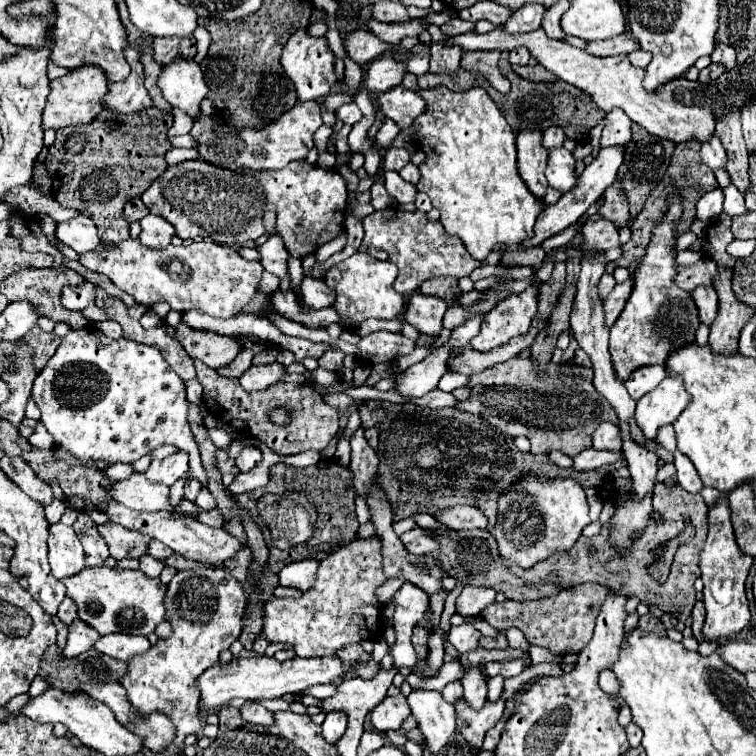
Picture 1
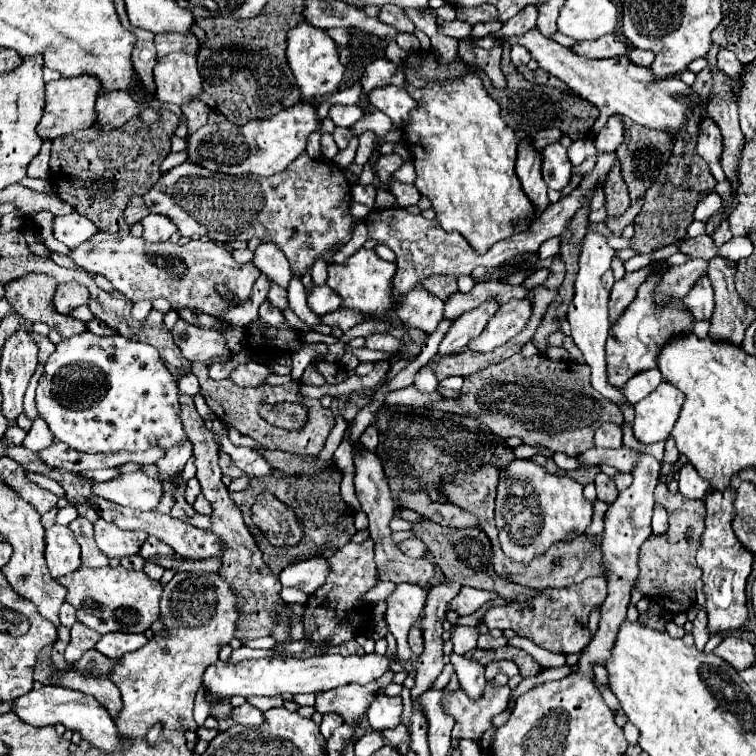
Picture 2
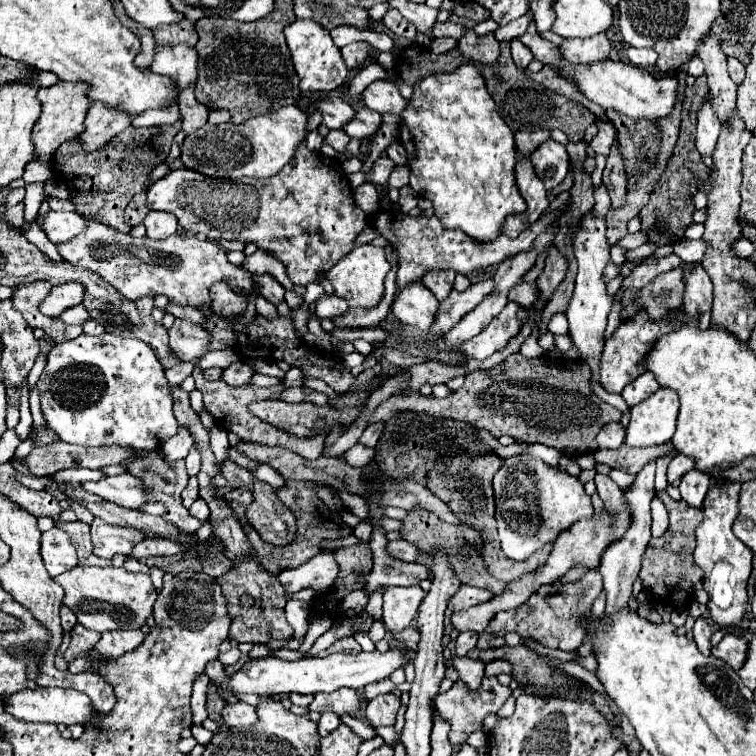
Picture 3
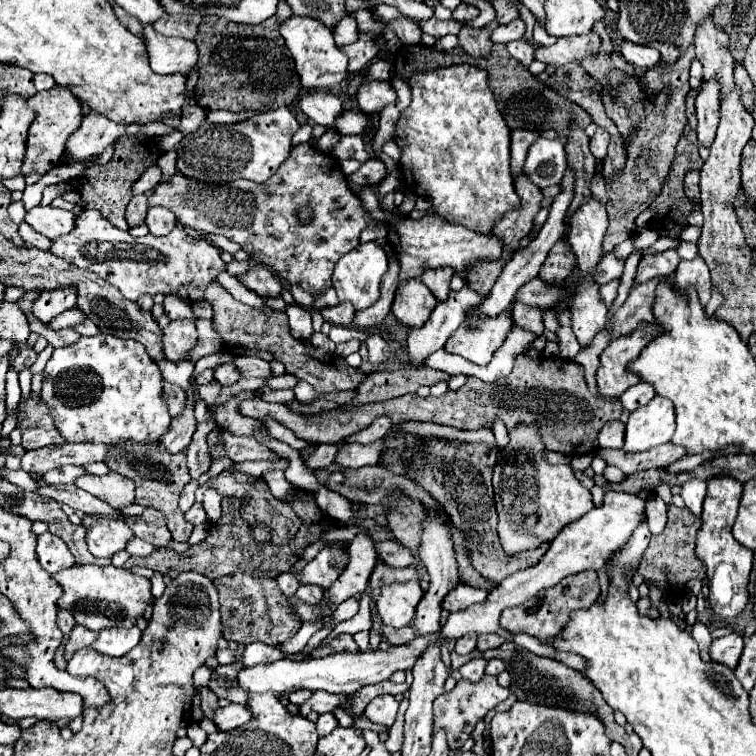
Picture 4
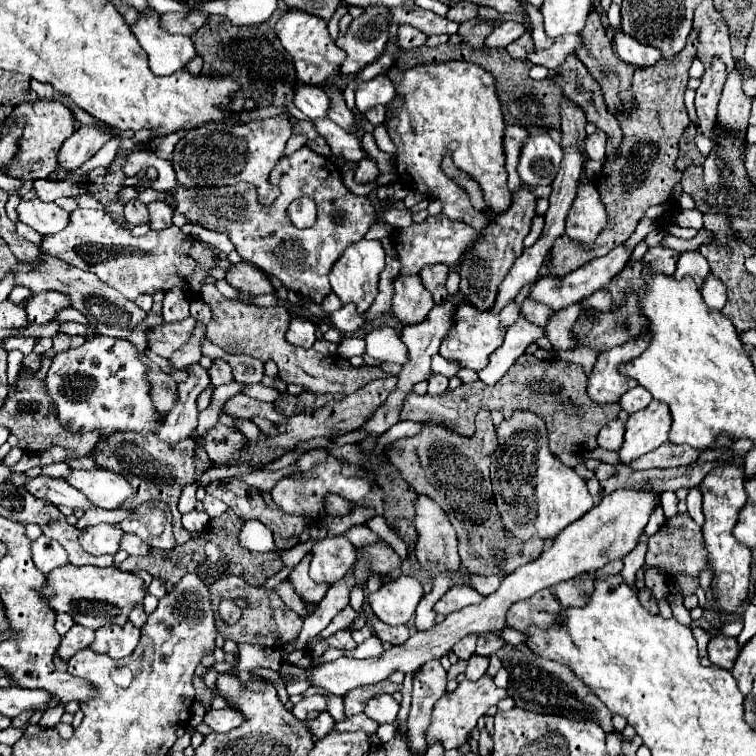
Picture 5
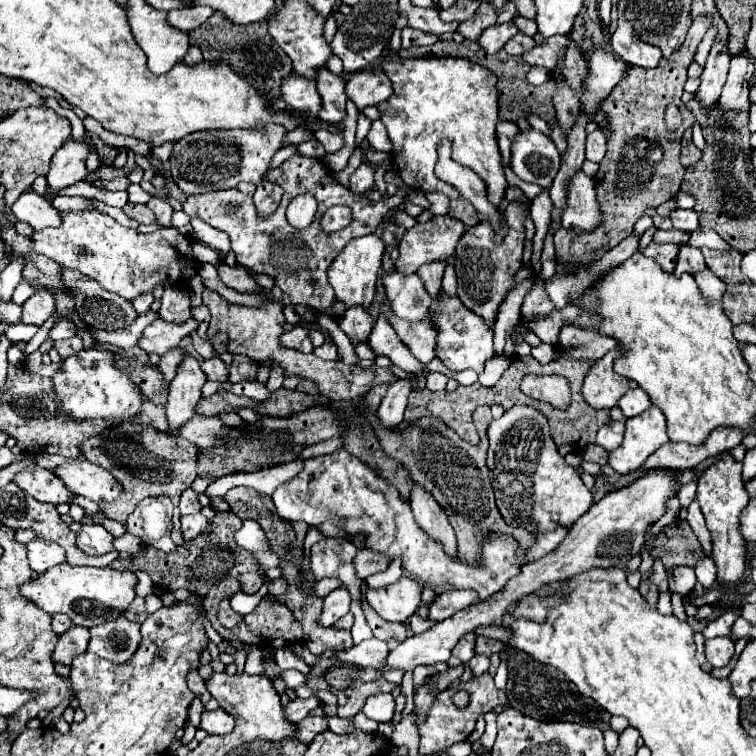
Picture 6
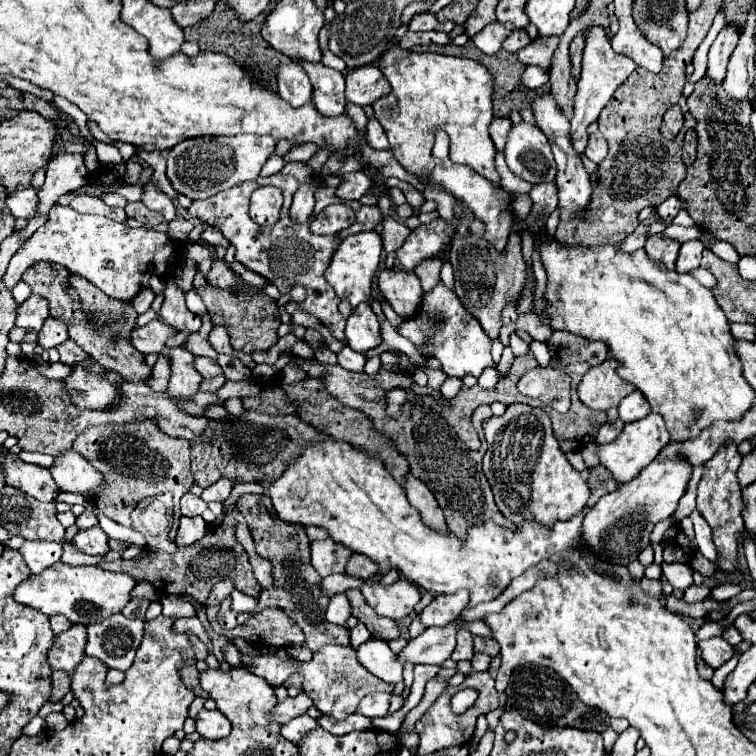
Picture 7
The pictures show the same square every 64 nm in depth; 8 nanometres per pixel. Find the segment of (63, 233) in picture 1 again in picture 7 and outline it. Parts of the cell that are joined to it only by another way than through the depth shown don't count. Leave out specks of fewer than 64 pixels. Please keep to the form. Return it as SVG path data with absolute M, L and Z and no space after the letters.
M16 186L16 192L12 192L12 194L6 196L6 206L10 208L10 214L14 218L30 220L36 214L36 204L38 204L36 188L32 188L32 186L20 188L20 190Z

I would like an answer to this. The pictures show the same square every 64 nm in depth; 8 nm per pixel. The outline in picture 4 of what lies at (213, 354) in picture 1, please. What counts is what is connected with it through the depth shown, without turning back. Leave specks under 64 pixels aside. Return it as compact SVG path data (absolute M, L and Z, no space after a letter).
M174 320L162 330L162 352L172 362L180 362L194 344L196 326L192 320Z

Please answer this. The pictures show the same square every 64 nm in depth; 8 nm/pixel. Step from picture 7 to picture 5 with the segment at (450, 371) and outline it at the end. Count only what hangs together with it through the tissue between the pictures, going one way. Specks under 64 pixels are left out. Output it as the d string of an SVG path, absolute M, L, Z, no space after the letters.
M462 302L462 306L458 306L458 310L454 312L454 326L450 328L450 334L446 334L446 340L442 340L440 356L458 362L462 368L482 370L488 364L488 356L496 348L500 348L502 342L504 342L504 330L500 328L498 318L492 312L478 312L474 306Z

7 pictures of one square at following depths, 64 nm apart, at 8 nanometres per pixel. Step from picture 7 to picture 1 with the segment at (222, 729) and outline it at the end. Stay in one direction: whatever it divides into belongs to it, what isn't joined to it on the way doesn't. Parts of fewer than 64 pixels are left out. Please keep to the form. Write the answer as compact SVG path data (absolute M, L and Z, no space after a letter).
M246 702L246 704L240 708L240 716L242 716L244 722L248 722L248 724L270 726L270 724L274 722L272 712L268 712L266 708L262 708L262 706L256 704L256 702Z

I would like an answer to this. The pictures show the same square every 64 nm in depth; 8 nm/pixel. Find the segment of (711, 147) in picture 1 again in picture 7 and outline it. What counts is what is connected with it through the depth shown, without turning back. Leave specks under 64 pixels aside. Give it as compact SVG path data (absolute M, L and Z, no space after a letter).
M728 24L720 30L720 34L716 36L710 52L708 52L708 78L712 84L722 84L724 74L726 74L726 64L730 60L730 54L734 50L734 46L738 44L740 32L736 28L736 24Z

